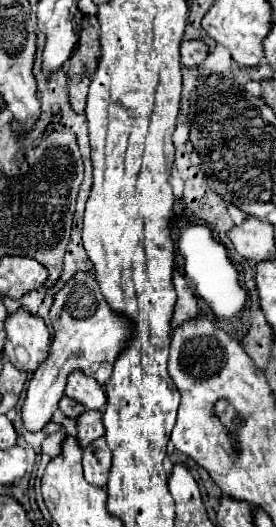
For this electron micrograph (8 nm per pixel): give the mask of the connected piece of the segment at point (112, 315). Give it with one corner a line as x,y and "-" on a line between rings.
76,272
74,278
70,278
62,286
62,290
56,292
50,308
50,320
54,326
50,356
40,364
40,368
28,382
26,398
22,404
22,422
30,432
38,432
50,422
58,400
64,394
68,372
80,368
84,370
84,374
92,376
100,366
112,366
128,344
128,338
132,338
134,328
132,320
126,314
120,314
108,306
108,302
100,294
96,278
90,272

